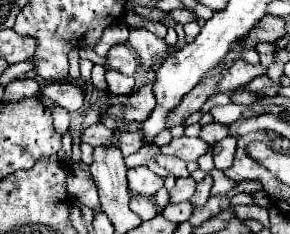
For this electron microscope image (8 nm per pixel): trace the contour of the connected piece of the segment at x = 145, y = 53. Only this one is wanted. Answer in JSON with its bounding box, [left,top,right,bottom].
[129,28,171,70]

